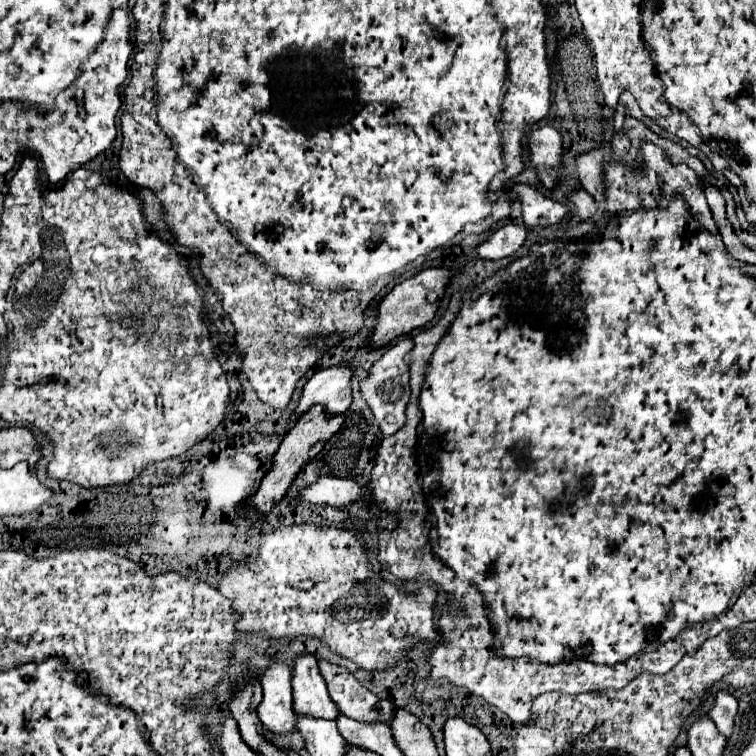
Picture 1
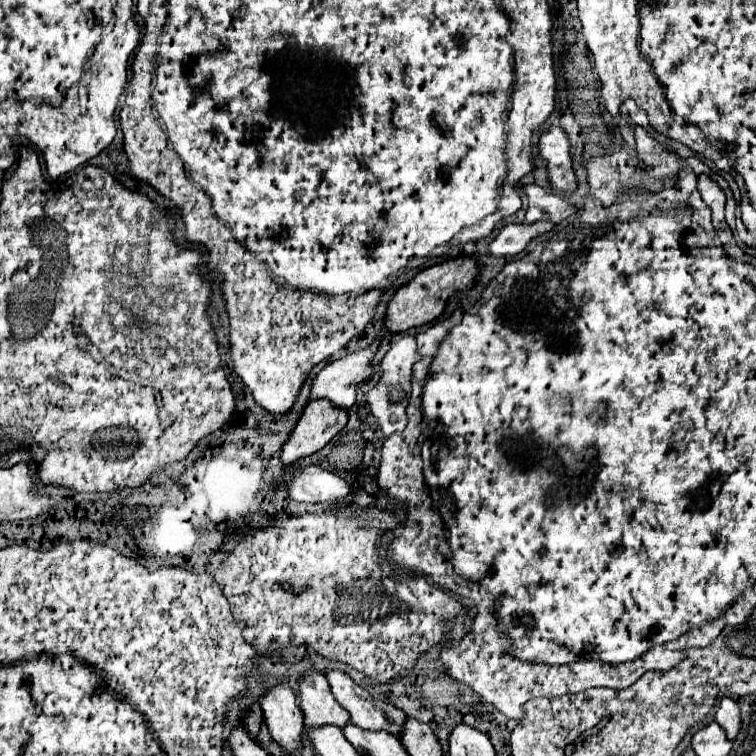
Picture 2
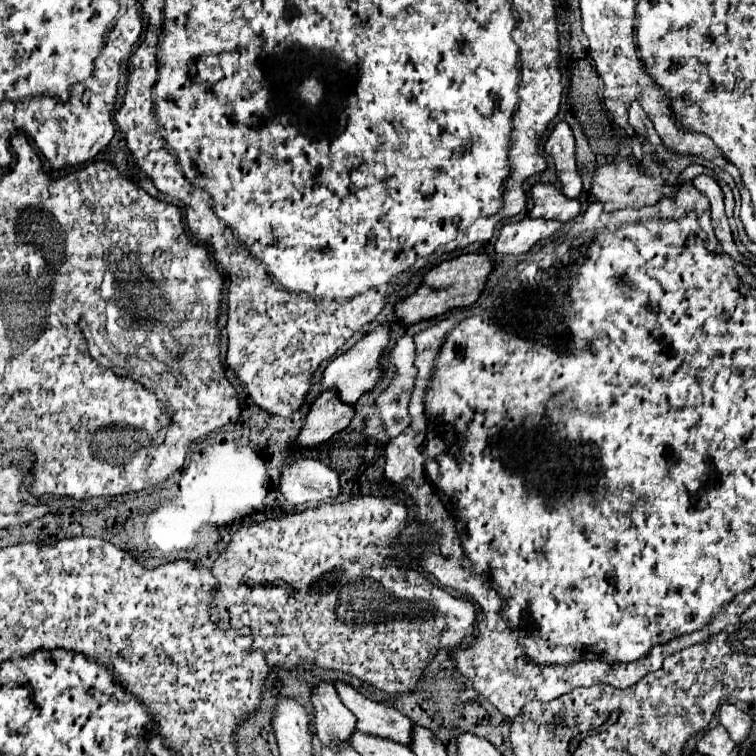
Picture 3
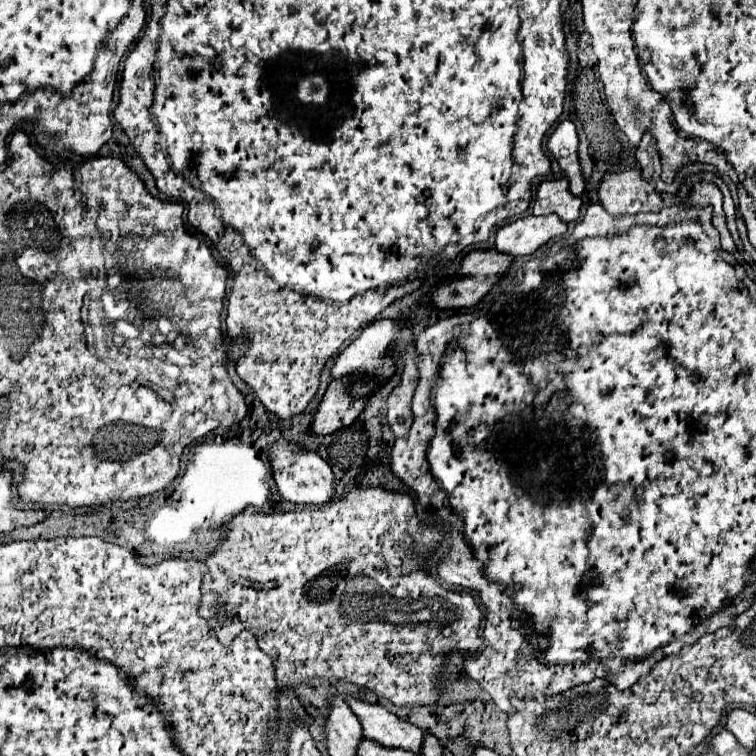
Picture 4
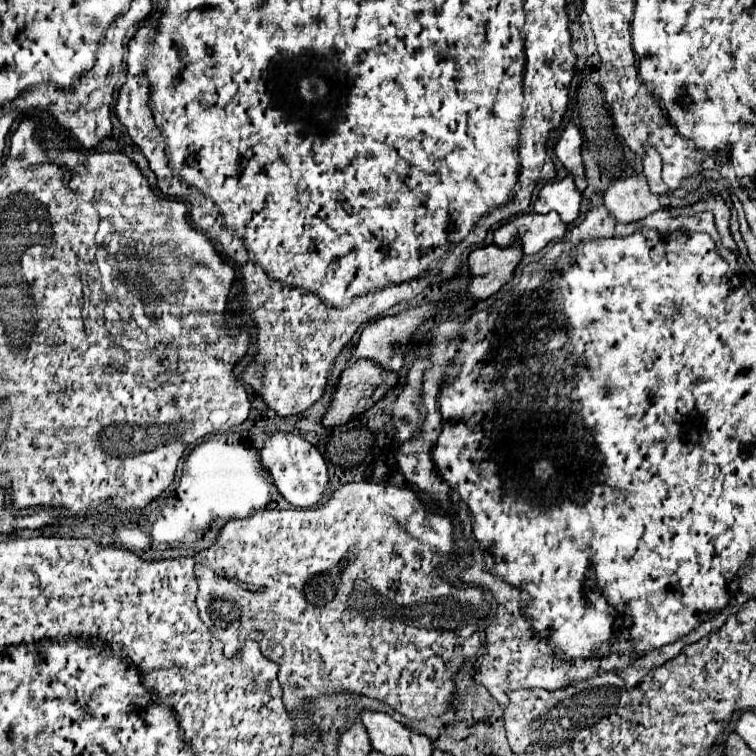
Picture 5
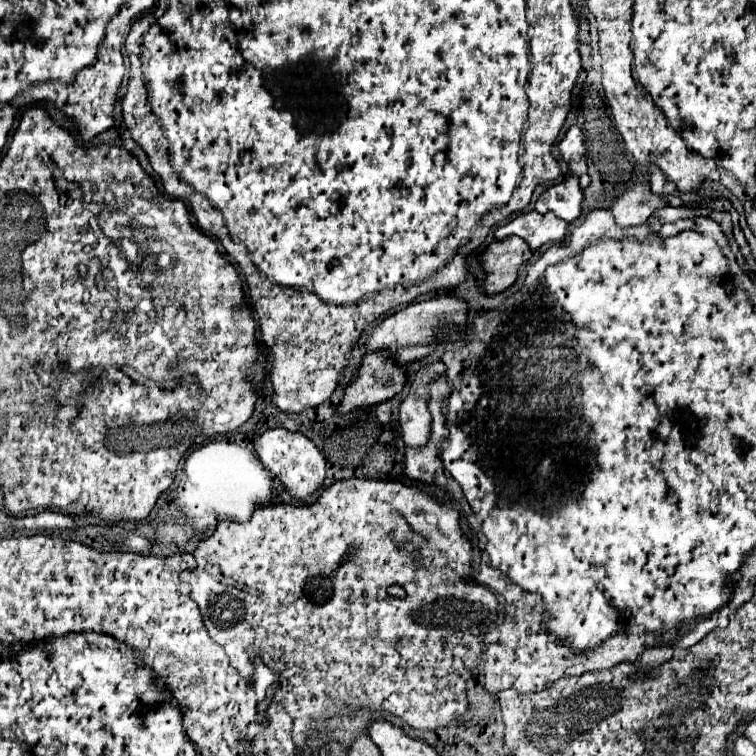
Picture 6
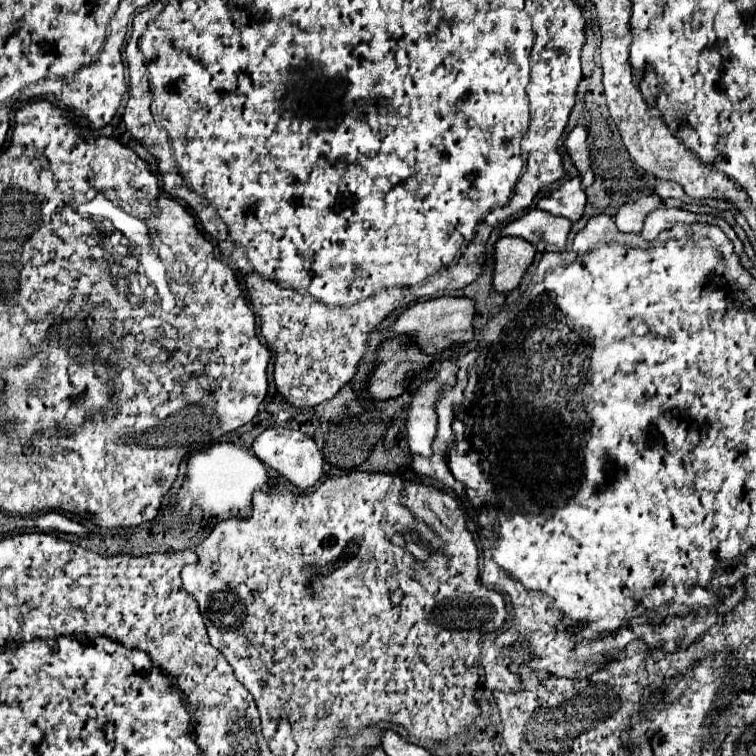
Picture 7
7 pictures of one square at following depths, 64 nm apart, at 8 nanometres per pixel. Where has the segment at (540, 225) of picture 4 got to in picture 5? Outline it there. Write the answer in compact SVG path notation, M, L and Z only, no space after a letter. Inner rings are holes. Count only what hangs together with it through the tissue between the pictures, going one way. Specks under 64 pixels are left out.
M528 212L512 222L502 224L494 232L494 244L500 248L508 248L514 242L518 242L522 254L530 256L540 252L552 240L564 238L564 234L566 234L566 224L560 220L556 212L548 212L544 216Z

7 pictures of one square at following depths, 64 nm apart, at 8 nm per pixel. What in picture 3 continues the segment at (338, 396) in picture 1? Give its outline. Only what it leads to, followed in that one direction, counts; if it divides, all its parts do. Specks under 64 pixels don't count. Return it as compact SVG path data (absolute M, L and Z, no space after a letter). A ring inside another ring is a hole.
M378 326L374 332L366 334L360 342L356 342L348 352L336 356L324 370L322 374L322 380L320 380L320 386L322 390L336 390L336 396L340 396L340 400L344 400L344 404L348 406L354 406L356 400L372 390L376 386L376 380L380 376L380 364L378 364L378 358L382 356L384 348L388 344L388 328L386 326Z

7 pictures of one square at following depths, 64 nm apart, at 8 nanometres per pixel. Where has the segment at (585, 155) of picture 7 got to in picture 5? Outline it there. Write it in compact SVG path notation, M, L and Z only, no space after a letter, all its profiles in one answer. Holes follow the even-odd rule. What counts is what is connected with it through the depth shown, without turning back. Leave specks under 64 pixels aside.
M568 122L562 128L562 132L556 138L556 142L554 142L554 154L564 164L564 168L568 170L568 174L574 176L574 184L576 184L576 190L578 192L582 192L586 188L580 146L582 146L582 134L576 128L576 124Z

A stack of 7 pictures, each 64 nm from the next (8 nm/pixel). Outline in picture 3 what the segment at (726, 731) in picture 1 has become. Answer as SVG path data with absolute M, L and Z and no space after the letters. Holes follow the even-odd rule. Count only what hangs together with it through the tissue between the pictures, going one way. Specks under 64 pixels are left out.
M724 702L720 706L720 710L718 710L718 716L720 716L720 724L728 730L730 738L734 742L742 742L746 738L746 734L750 730L750 724L752 724L752 720L750 720L750 716L746 712L738 710L730 702Z

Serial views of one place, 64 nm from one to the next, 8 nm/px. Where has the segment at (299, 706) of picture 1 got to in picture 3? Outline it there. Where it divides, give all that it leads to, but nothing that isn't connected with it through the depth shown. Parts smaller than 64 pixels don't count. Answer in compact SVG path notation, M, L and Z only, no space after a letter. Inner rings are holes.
M320 682L310 692L312 704L312 724L316 726L316 736L322 744L346 742L356 730L354 714L340 702L336 690L328 682Z

